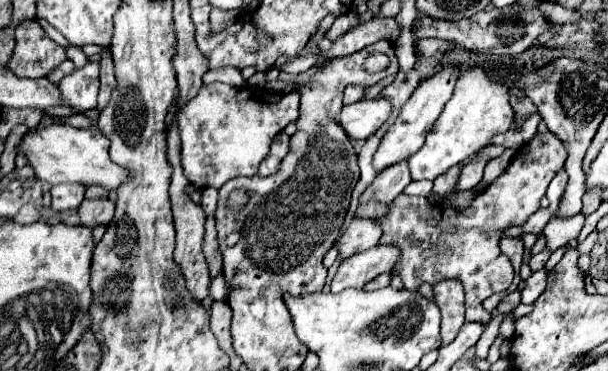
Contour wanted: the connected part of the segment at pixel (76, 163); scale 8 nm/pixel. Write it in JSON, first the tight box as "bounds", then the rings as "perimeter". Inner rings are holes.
{"bounds":[17,125,127,189],"perimeter":[[[39,125],[33,131],[27,131],[17,145],[17,153],[27,157],[27,163],[35,169],[35,175],[41,181],[51,185],[77,181],[89,185],[103,185],[115,189],[125,181],[127,171],[109,159],[109,139],[99,131],[97,125],[89,129],[75,129],[71,125]]]}

